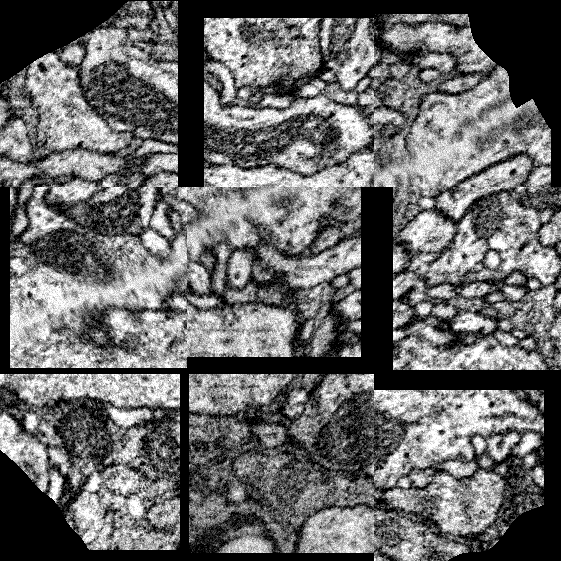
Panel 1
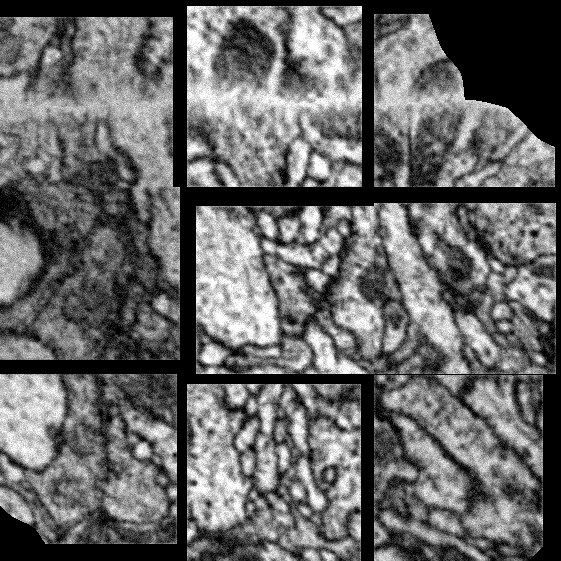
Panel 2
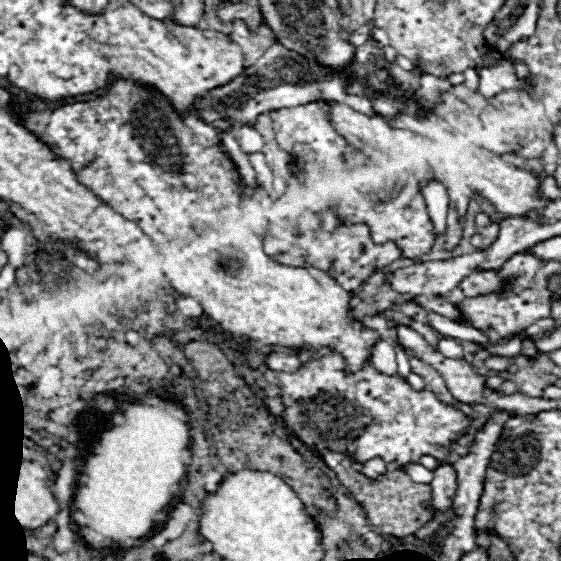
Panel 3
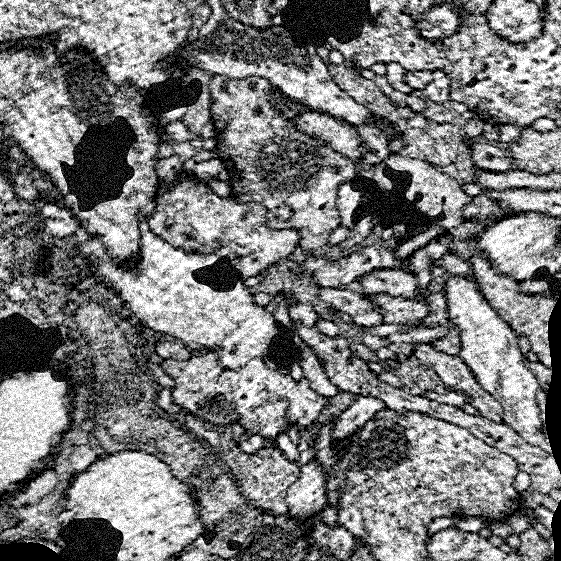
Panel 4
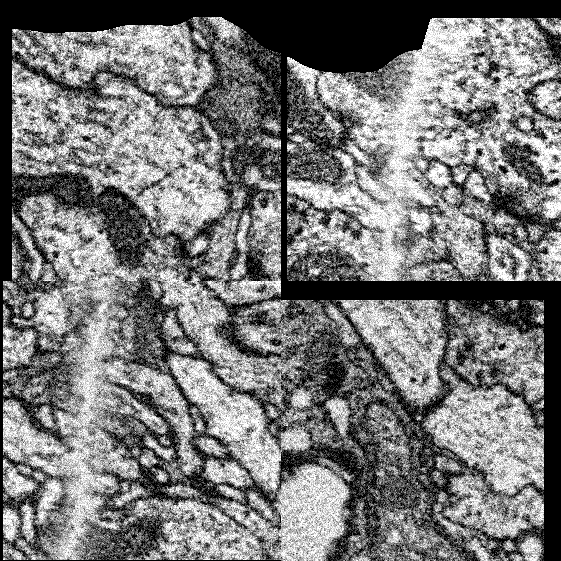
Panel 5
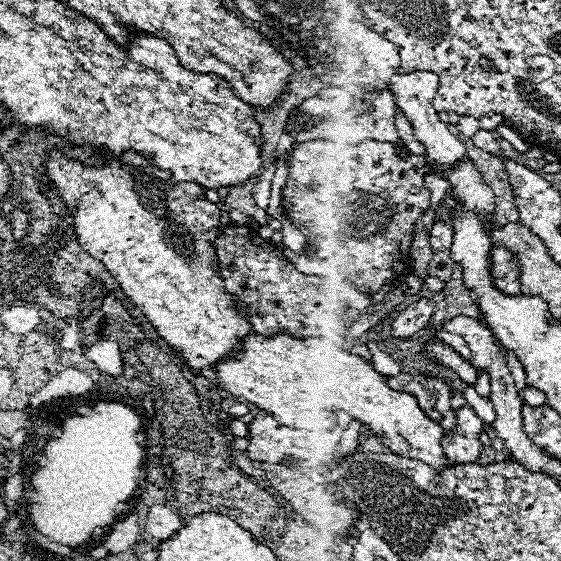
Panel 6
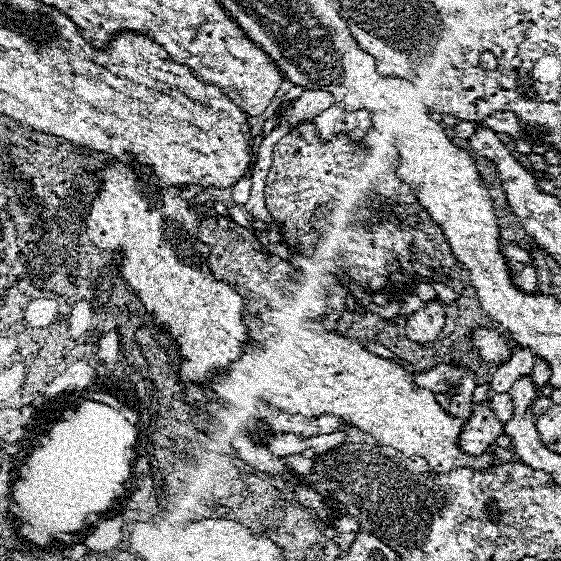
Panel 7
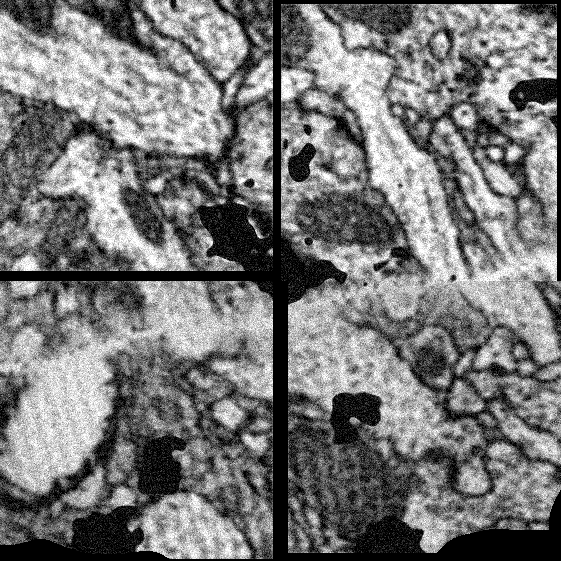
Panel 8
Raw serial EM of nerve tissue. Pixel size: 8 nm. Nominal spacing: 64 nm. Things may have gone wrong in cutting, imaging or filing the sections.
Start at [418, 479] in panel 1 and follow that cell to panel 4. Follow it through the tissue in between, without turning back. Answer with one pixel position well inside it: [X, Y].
[252, 445]

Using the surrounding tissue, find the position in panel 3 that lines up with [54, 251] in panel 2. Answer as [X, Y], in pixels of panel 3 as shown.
[175, 405]

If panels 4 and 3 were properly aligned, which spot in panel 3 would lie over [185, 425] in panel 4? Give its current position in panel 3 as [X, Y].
[304, 441]

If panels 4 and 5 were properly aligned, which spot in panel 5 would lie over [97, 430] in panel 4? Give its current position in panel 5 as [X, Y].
[373, 536]

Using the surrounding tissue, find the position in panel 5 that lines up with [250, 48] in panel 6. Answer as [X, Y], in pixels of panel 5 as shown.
[225, 83]

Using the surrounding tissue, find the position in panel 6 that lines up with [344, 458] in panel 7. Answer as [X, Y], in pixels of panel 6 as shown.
[341, 460]

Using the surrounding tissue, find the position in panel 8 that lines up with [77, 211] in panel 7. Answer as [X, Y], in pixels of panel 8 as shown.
[26, 167]

